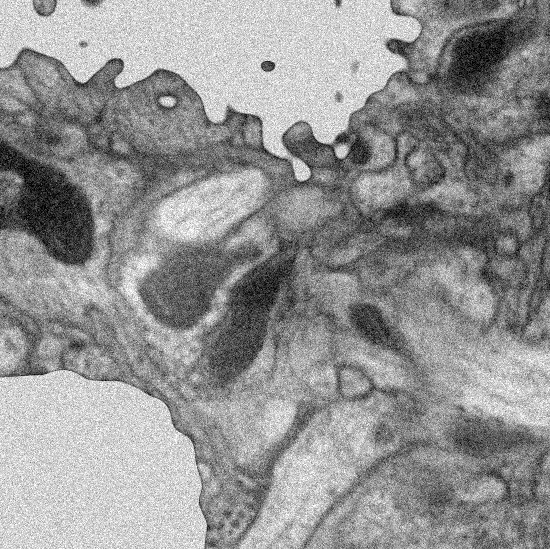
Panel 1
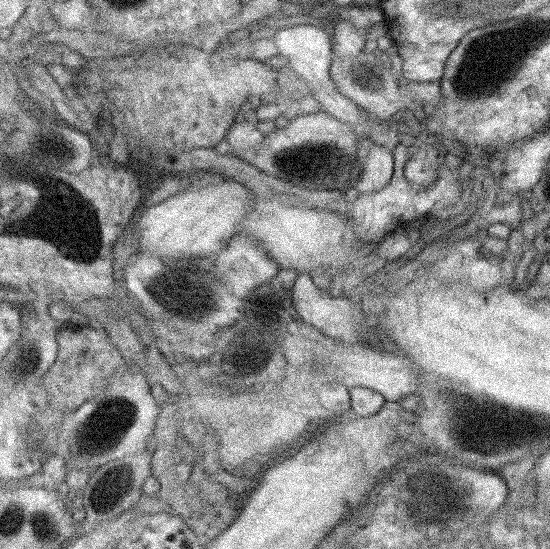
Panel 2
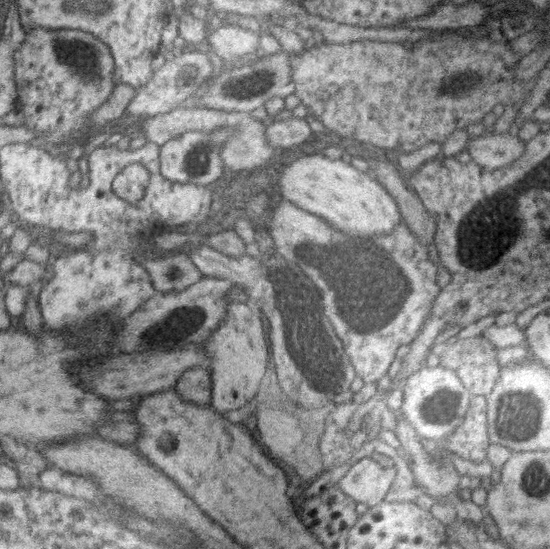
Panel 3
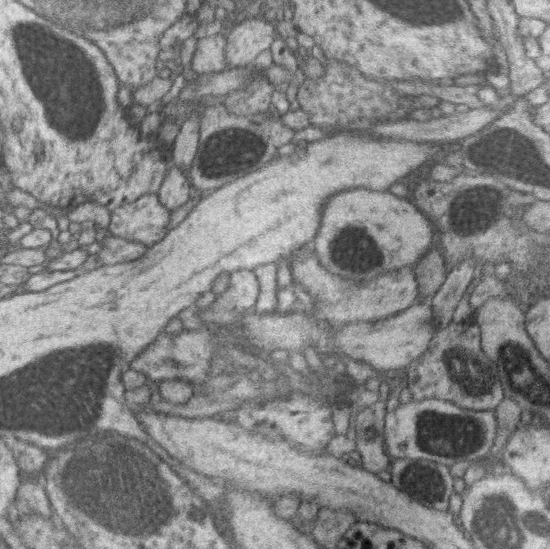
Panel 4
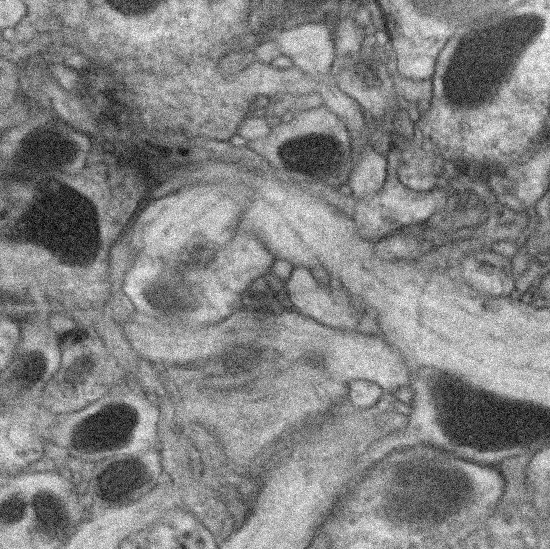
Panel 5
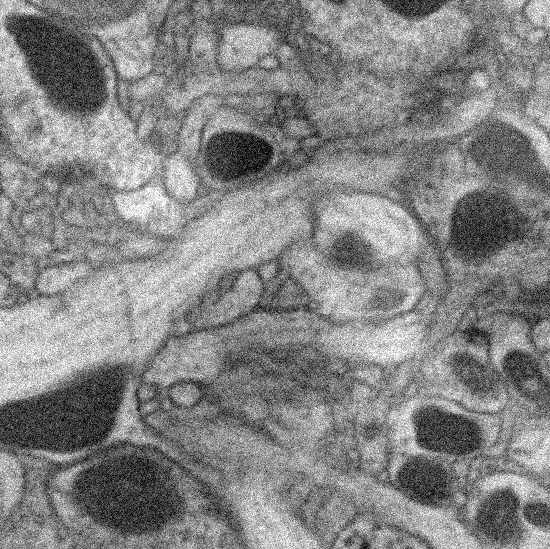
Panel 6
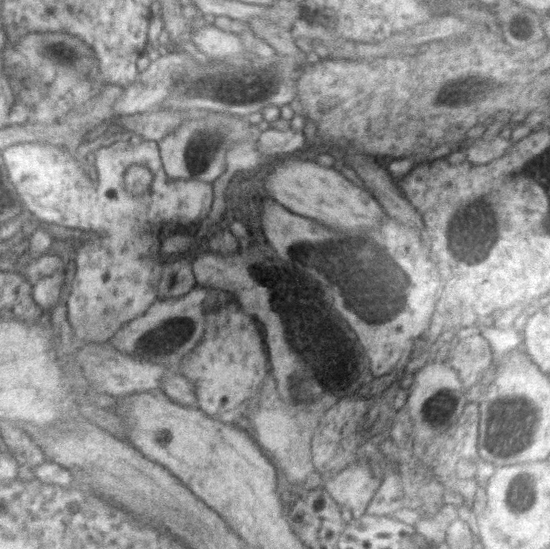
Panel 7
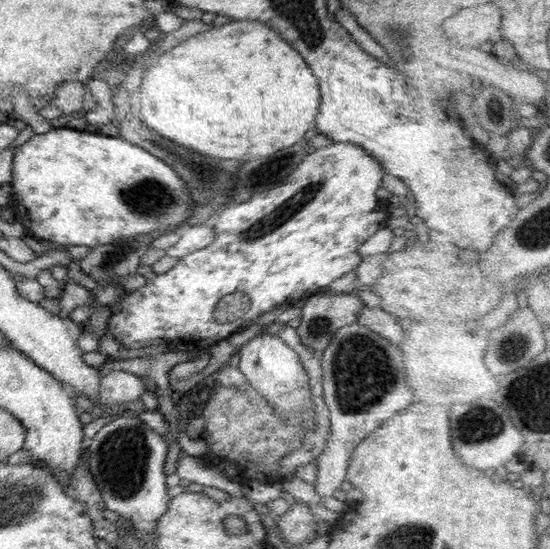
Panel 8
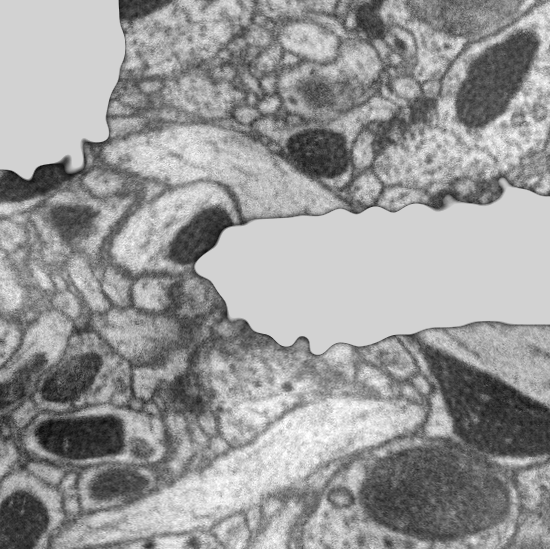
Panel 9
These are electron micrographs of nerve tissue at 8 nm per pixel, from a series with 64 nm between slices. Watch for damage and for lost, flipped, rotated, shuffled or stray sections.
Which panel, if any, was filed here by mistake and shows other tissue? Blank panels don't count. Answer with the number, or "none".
8

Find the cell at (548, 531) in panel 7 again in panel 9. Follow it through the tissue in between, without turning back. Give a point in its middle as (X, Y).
(5, 534)

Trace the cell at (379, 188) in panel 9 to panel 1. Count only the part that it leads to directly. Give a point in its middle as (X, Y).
(371, 149)

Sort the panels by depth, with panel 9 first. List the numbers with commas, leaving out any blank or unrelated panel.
9, 4, 6, 5, 2, 1, 3, 7

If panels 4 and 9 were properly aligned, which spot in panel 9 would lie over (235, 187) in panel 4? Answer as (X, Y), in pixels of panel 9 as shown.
(307, 185)

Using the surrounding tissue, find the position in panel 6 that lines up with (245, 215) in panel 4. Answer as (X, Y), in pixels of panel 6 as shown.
(251, 220)

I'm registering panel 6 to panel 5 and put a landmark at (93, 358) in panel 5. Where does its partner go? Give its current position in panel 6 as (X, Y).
(456, 358)

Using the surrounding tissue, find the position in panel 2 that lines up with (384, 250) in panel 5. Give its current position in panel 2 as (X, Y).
(388, 250)

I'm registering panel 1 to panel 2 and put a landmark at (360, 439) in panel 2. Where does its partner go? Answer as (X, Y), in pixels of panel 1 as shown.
(345, 424)

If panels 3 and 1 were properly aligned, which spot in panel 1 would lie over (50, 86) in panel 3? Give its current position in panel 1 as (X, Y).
(505, 80)

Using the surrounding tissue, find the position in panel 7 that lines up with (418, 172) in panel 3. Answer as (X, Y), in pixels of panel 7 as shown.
(406, 175)

